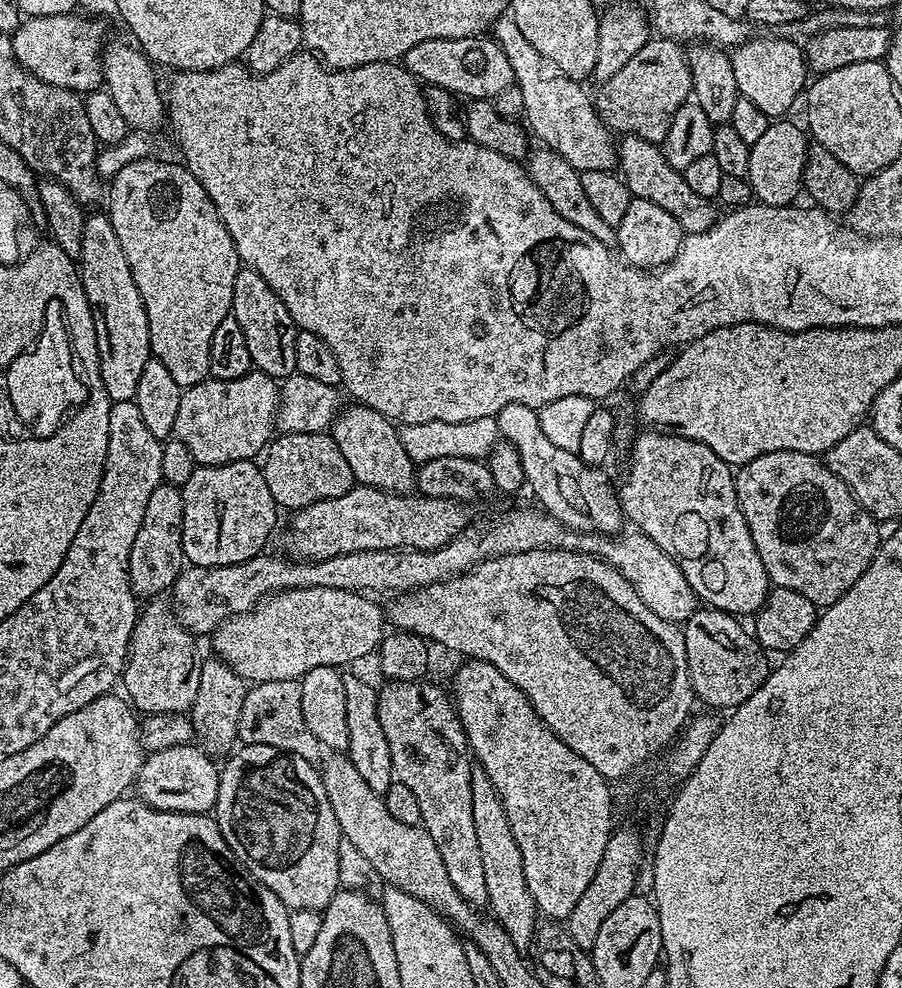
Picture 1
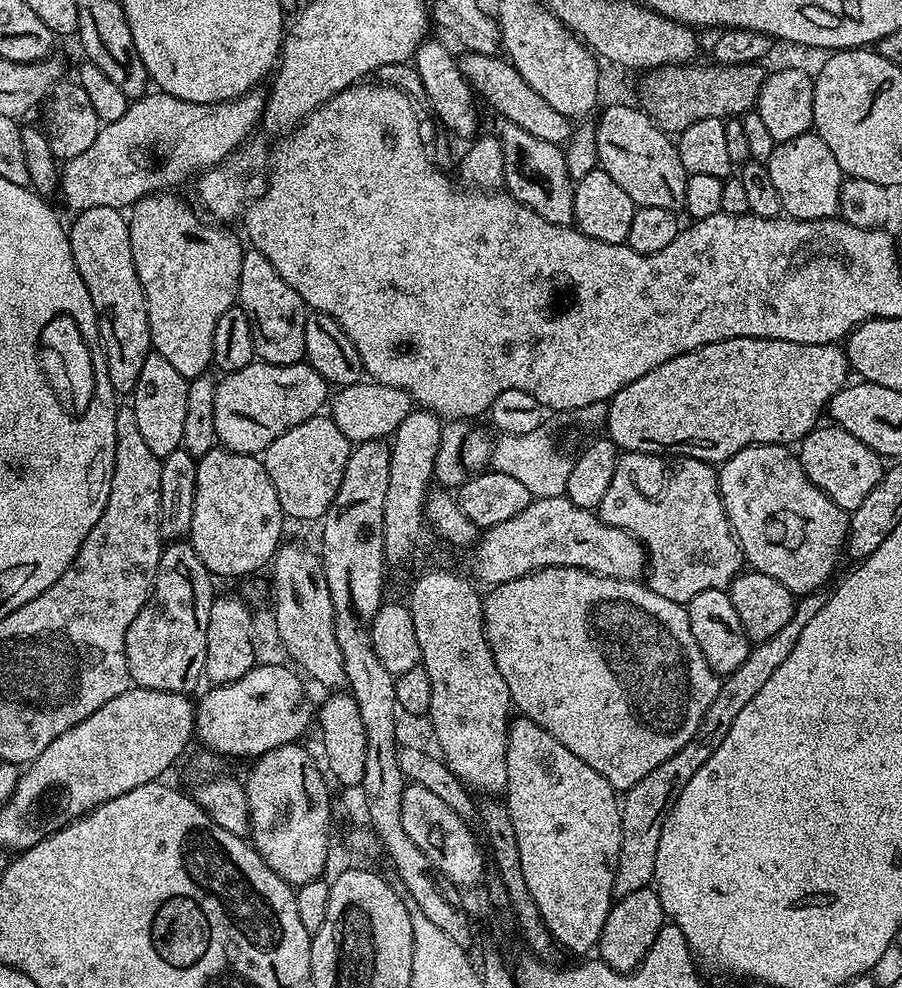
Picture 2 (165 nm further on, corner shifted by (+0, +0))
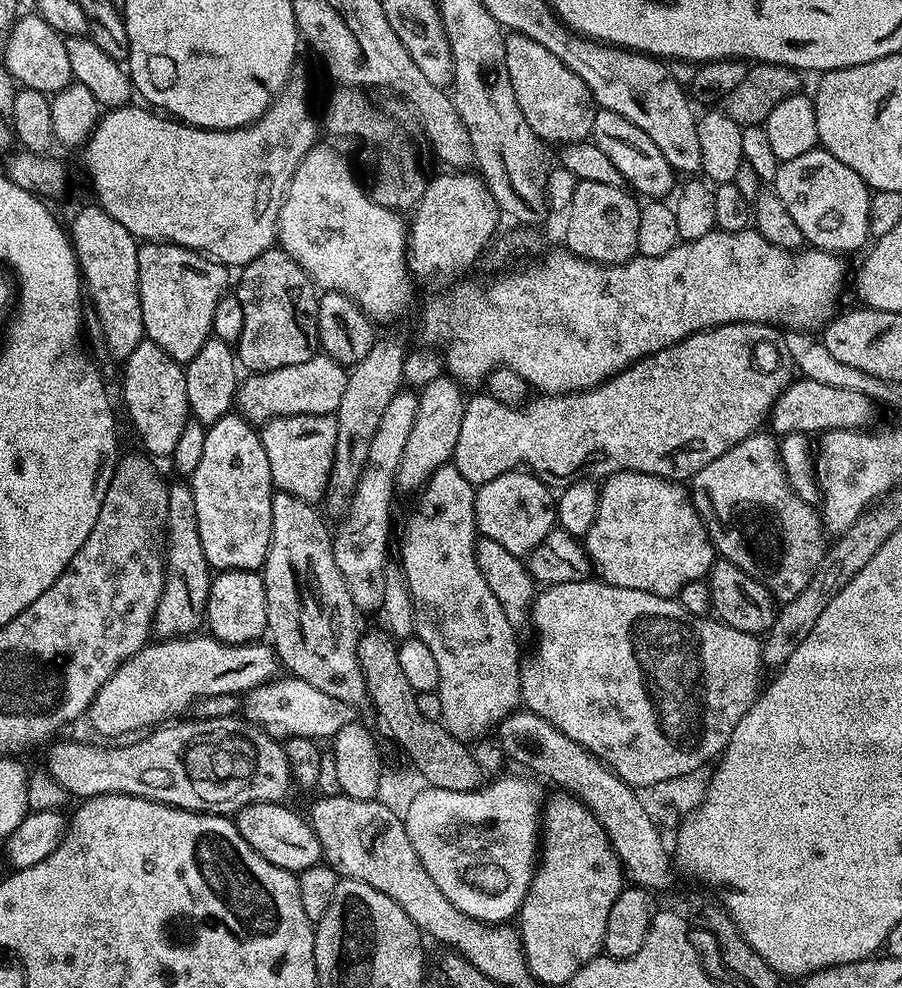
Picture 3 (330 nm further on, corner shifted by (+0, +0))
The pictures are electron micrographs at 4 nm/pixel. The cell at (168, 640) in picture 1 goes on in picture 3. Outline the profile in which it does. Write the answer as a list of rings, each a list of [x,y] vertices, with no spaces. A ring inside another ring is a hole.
[[[178,478],[182,480],[171,481],[168,484],[168,497],[166,498],[166,514],[164,515],[164,520],[166,521],[166,525],[168,524],[168,556],[166,552],[166,571],[164,573],[164,589],[162,590],[162,598],[158,602],[158,610],[156,611],[156,619],[154,621],[154,628],[157,633],[161,637],[164,638],[172,638],[177,634],[188,634],[193,630],[199,629],[196,628],[205,623],[206,620],[206,609],[208,607],[208,591],[210,590],[210,586],[212,585],[212,577],[214,575],[213,569],[208,567],[208,559],[206,558],[206,554],[202,550],[202,538],[198,534],[198,510],[194,510],[194,494],[192,493],[192,485],[189,483],[187,479]]]

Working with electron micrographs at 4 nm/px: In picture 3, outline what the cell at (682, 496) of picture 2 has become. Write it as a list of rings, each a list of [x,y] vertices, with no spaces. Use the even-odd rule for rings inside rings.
[[[616,472],[607,477],[598,489],[598,512],[586,537],[586,551],[591,571],[605,584],[676,598],[686,582],[707,577],[718,553],[710,542],[702,518],[696,513],[689,489],[683,483],[645,472]]]

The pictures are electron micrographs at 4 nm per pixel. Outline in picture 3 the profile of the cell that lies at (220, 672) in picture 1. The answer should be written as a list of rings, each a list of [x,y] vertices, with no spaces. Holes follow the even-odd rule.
[[[237,568],[217,571],[212,577],[212,585],[208,591],[206,628],[224,644],[251,644],[259,641],[268,630],[263,575],[259,571]]]

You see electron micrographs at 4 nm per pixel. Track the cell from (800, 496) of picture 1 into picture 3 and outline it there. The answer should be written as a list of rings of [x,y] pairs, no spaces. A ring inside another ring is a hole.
[[[760,430],[755,436],[747,436],[742,442],[730,446],[726,454],[718,454],[714,462],[702,466],[690,481],[690,495],[717,553],[750,574],[750,578],[762,582],[762,586],[770,590],[773,600],[783,602],[798,598],[814,578],[826,551],[826,529],[821,513],[813,505],[802,502],[788,485],[777,437],[765,432]]]

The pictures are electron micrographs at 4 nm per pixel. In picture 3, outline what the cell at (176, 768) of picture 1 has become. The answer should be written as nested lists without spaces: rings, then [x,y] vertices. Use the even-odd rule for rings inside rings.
[[[287,803],[275,804],[248,804],[241,812],[235,813],[234,823],[236,829],[266,858],[266,862],[274,862],[282,870],[299,874],[310,866],[321,863],[322,849],[320,839],[307,819],[304,820],[292,808],[287,808]]]

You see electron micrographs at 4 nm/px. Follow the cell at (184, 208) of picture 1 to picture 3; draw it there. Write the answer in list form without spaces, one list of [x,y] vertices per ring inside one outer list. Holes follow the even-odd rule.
[[[144,242],[138,247],[138,286],[140,287],[140,297],[142,298],[142,322],[144,323],[144,334],[147,339],[153,340],[158,346],[162,346],[162,350],[166,350],[166,354],[170,354],[170,358],[174,358],[181,366],[190,363],[198,350],[202,349],[205,341],[212,336],[212,323],[214,322],[214,306],[218,306],[220,297],[225,295],[228,284],[229,269],[223,264],[219,264],[204,255],[203,252],[196,252],[193,248],[183,248],[177,244],[165,244],[163,242]]]

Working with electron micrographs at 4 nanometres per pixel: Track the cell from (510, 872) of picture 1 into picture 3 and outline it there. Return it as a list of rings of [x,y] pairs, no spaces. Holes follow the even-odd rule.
[[[449,462],[441,465],[429,477],[420,494],[420,501],[417,502],[416,509],[409,514],[408,521],[404,524],[404,533],[400,536],[400,560],[398,560],[398,564],[403,569],[410,598],[413,600],[413,610],[416,615],[415,635],[426,646],[430,646],[430,654],[434,654],[434,658],[438,662],[438,674],[440,678],[438,691],[440,693],[440,701],[442,702],[442,714],[444,715],[442,723],[449,732],[453,732],[456,736],[469,738],[468,736],[478,736],[486,731],[487,728],[490,730],[496,725],[499,725],[501,720],[505,720],[512,712],[517,711],[518,705],[521,703],[520,670],[522,659],[520,660],[520,644],[516,641],[518,632],[517,629],[510,626],[510,621],[506,619],[506,613],[502,610],[498,598],[494,598],[494,594],[490,590],[490,586],[486,582],[486,578],[476,561],[476,545],[478,543],[476,488],[466,478],[462,478],[462,474],[457,470],[455,463]]]

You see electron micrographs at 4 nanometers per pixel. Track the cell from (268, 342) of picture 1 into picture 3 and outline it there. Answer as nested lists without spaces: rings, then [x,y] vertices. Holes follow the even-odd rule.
[[[273,246],[239,269],[240,281],[234,284],[234,295],[242,302],[242,334],[234,345],[235,355],[241,369],[249,368],[249,373],[269,372],[282,366],[298,366],[321,351],[318,330],[318,289],[308,276],[308,271],[279,246]]]

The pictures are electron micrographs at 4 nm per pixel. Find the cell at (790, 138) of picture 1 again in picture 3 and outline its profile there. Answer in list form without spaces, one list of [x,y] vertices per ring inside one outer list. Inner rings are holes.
[[[817,146],[806,154],[798,154],[798,158],[783,161],[774,181],[774,191],[813,249],[841,254],[856,252],[869,243],[873,193],[861,176],[838,162],[826,149]]]

